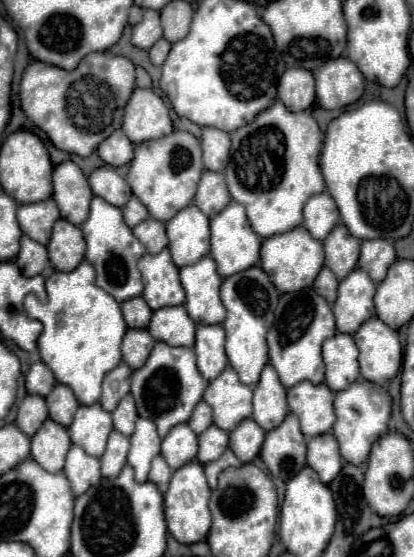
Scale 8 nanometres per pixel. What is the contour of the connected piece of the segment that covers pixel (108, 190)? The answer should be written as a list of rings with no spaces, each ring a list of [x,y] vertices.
[[[100,167],[96,169],[90,177],[90,189],[94,195],[102,197],[104,201],[108,201],[114,207],[122,207],[126,203],[126,199],[130,199],[132,191],[128,187],[128,183],[124,181],[124,177],[120,177],[114,169],[110,167]]]

